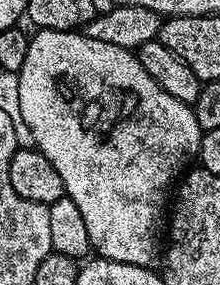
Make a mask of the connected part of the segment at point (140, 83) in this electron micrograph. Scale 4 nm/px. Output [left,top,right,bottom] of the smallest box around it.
[16,27,203,267]

